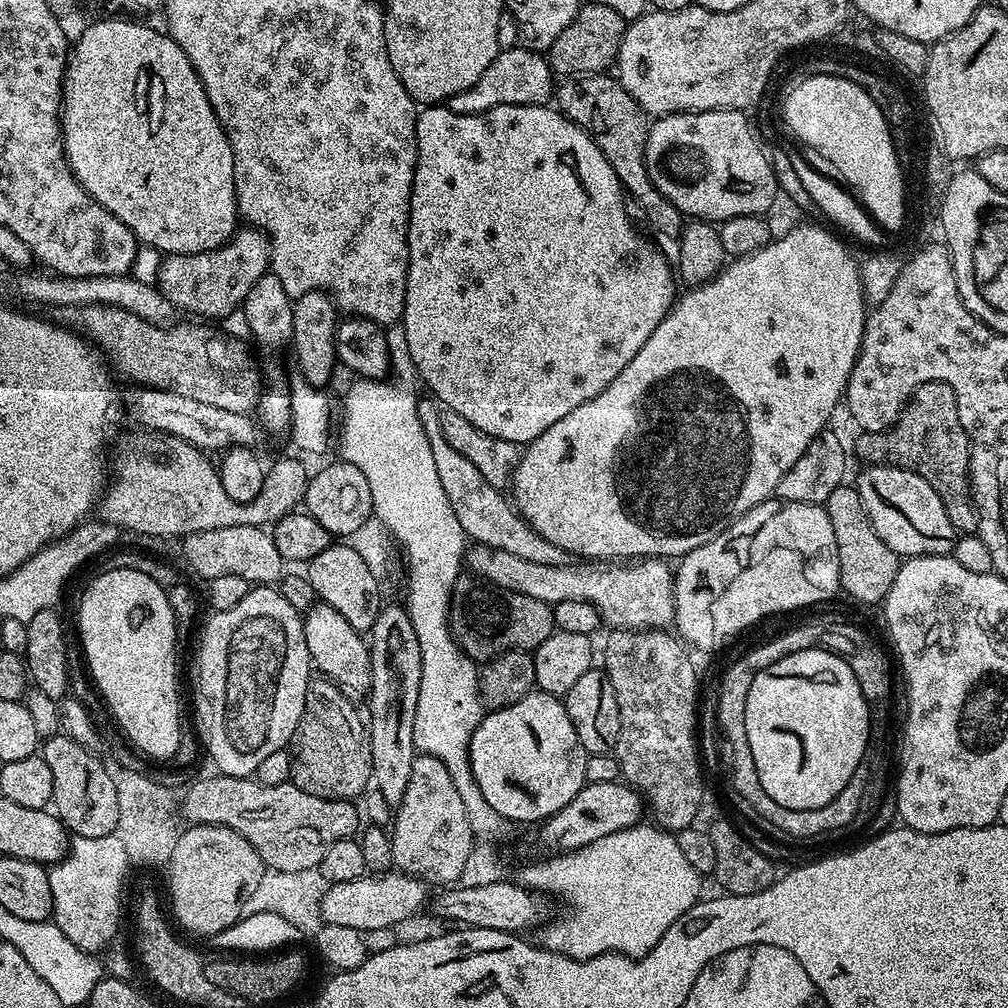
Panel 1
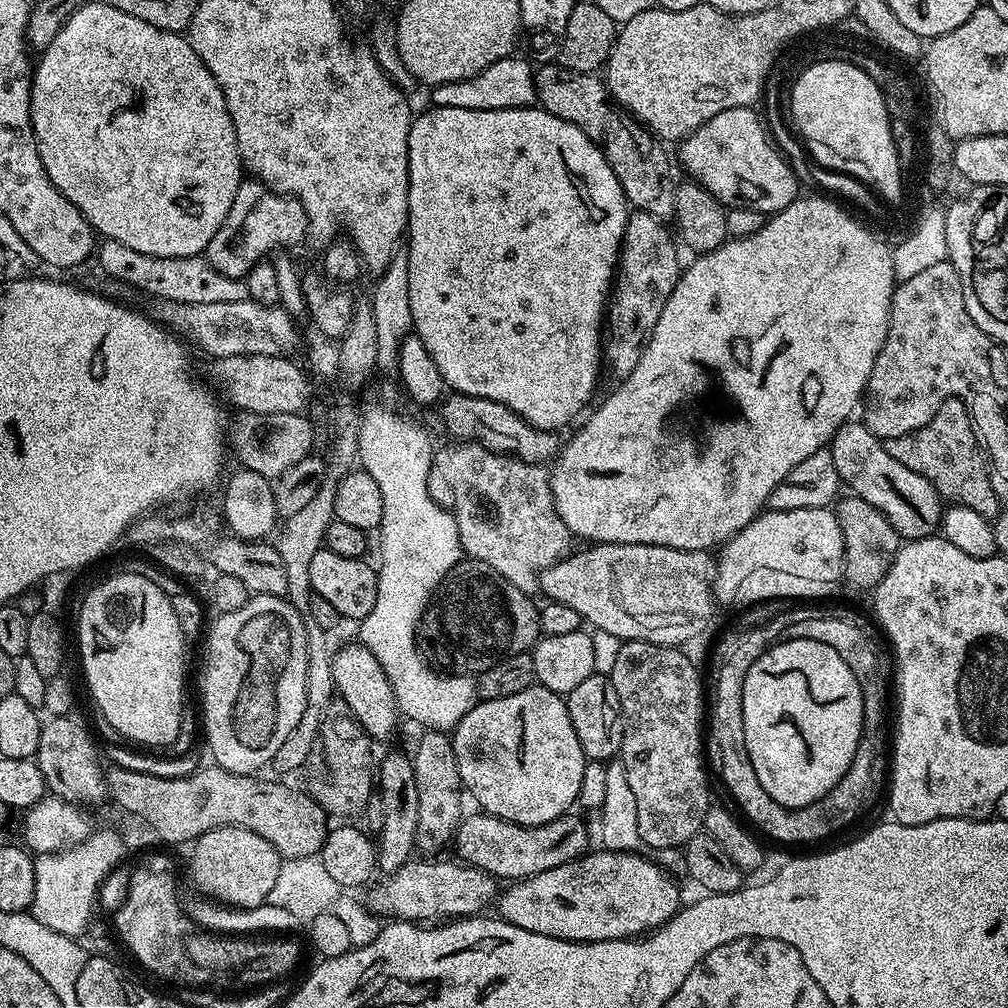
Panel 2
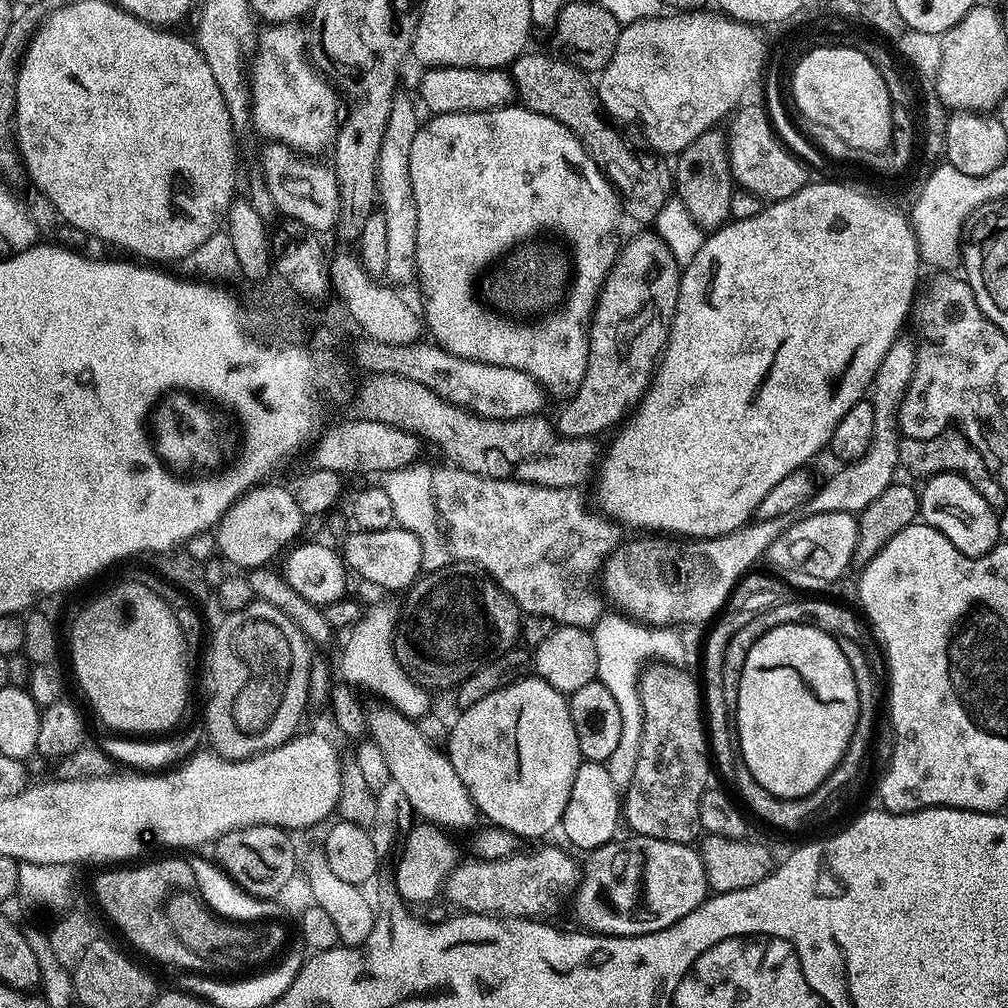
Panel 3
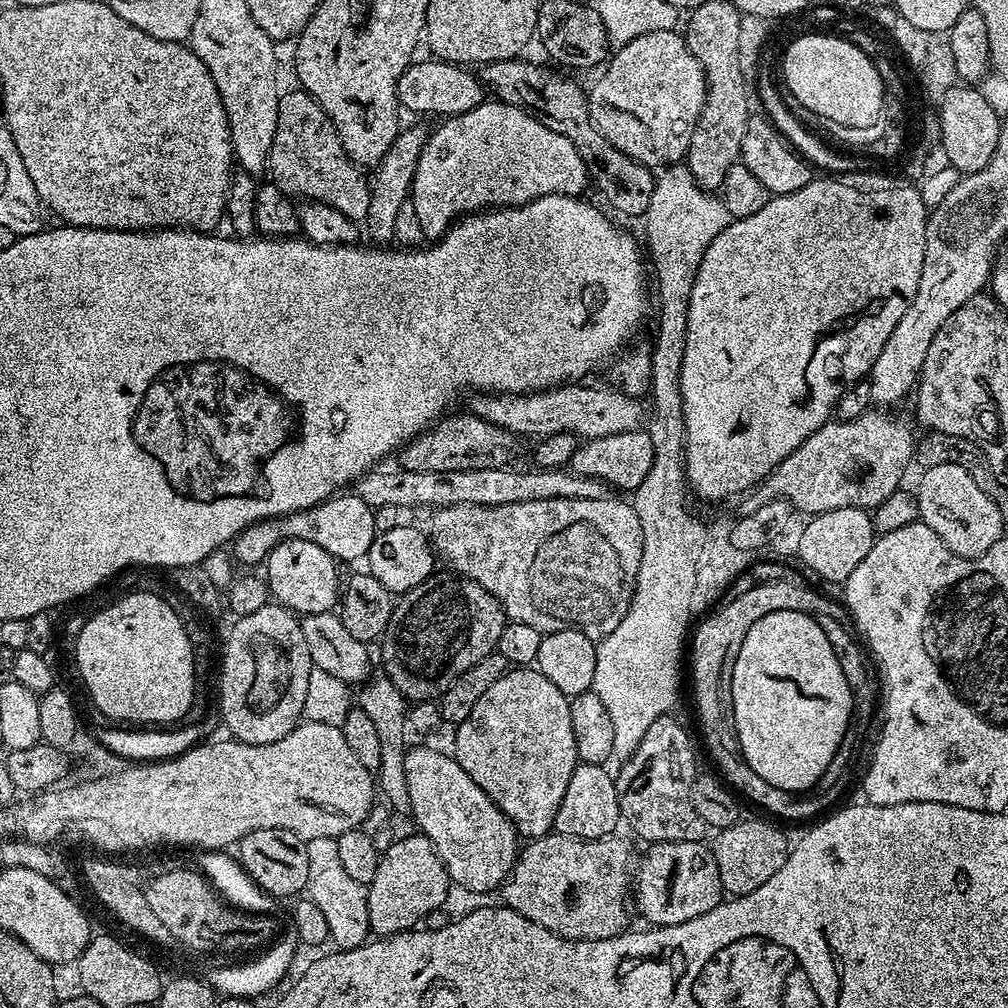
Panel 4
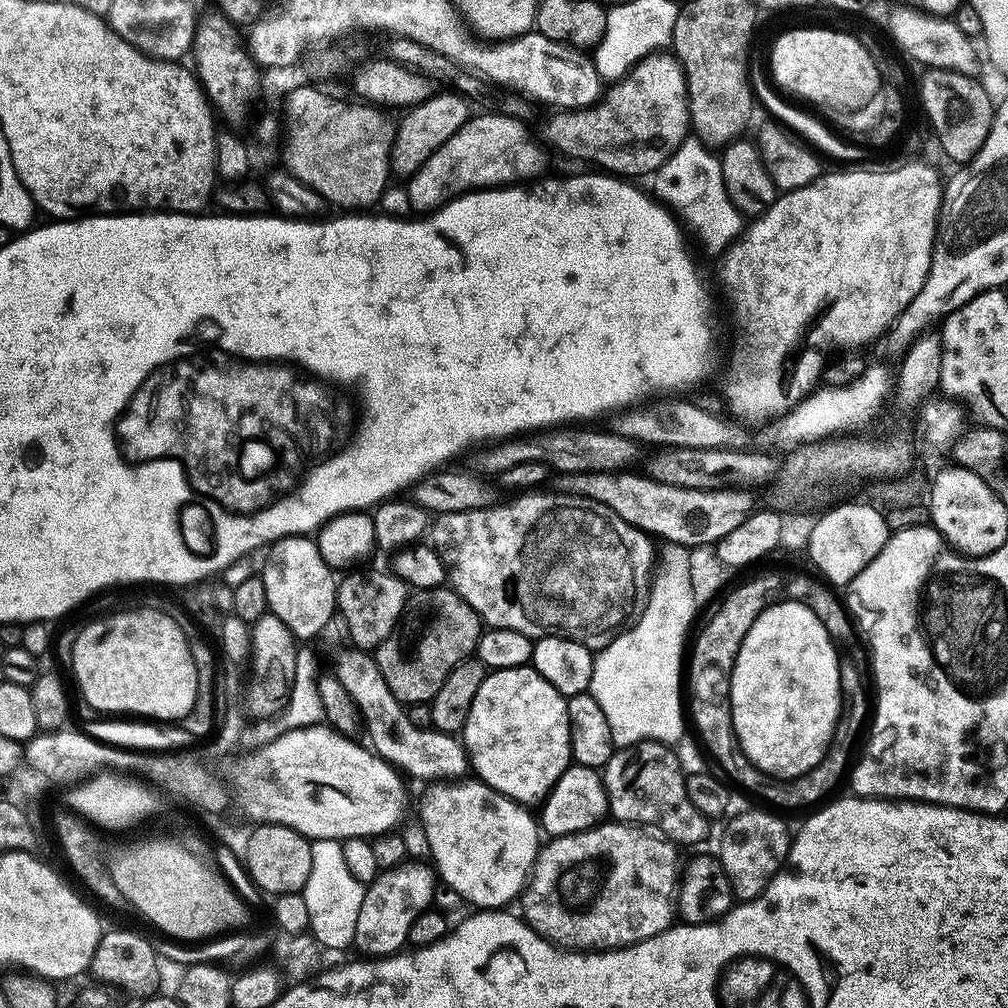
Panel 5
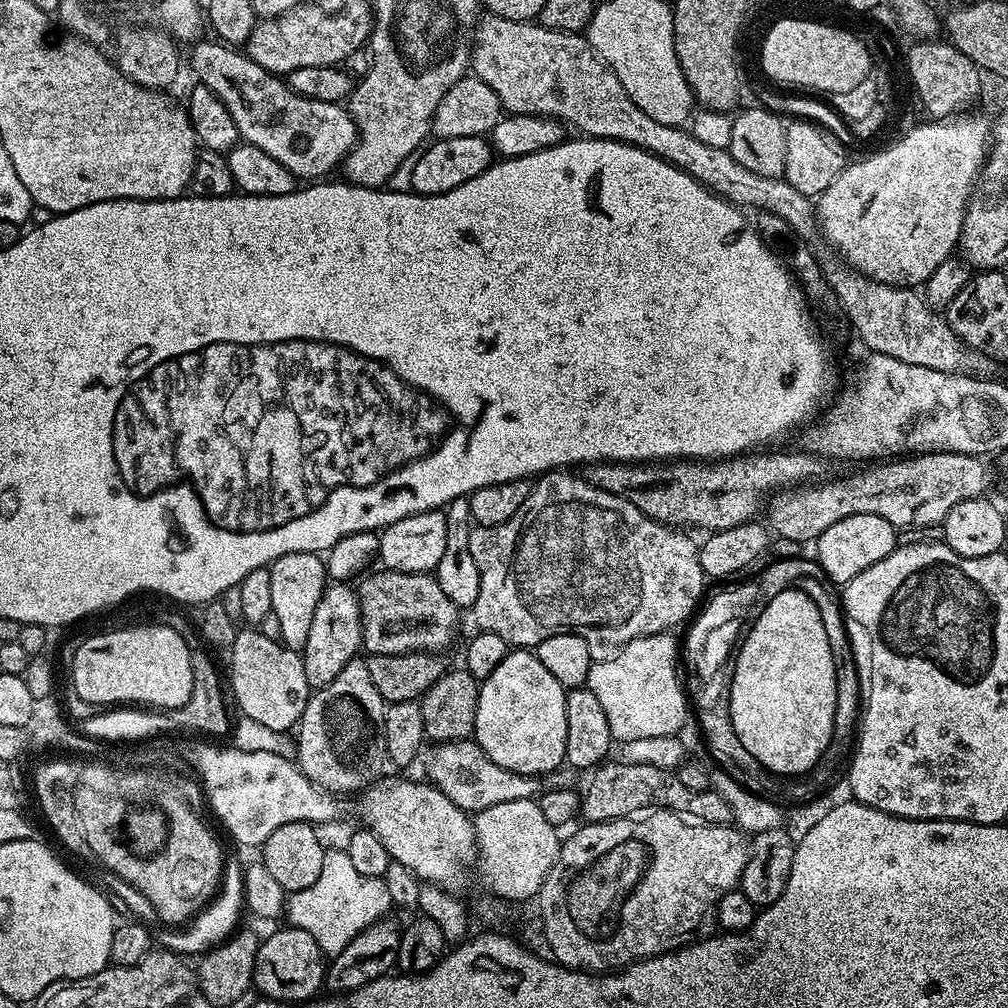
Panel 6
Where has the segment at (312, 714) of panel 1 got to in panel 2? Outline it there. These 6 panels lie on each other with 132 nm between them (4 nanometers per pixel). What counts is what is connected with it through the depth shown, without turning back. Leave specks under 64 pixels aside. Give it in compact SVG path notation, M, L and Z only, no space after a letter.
M347 715L344 716L338 717L337 720L325 719L320 726L318 752L324 755L324 772L328 775L328 781L318 785L314 790L311 789L310 795L329 817L352 818L348 816L359 817L363 813L369 798L374 795L374 760L372 764L372 747L374 744L355 720Z

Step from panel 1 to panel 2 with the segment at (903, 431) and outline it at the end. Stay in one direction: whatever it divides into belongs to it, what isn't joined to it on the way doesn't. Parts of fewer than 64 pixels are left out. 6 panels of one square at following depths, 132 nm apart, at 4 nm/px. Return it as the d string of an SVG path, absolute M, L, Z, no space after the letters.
M944 398L939 404L940 409L937 412L935 409L929 415L926 426L884 441L884 448L890 458L898 458L902 466L929 480L936 488L936 493L945 501L978 510L978 514L982 514L988 521L995 521L1000 515L1000 499L992 485L990 465L976 438L968 407L957 398Z

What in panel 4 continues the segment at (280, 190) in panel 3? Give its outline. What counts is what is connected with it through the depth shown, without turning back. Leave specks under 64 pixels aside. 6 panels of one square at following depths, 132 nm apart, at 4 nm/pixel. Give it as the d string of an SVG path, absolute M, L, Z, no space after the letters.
M303 90L295 91L288 93L285 91L279 97L277 132L274 134L273 148L269 152L266 169L271 183L278 185L290 198L301 196L299 199L304 202L329 204L342 210L342 214L346 214L346 218L363 222L370 210L369 177L350 157L344 155L342 142L338 138L334 126L328 120L328 115L318 106L316 99Z

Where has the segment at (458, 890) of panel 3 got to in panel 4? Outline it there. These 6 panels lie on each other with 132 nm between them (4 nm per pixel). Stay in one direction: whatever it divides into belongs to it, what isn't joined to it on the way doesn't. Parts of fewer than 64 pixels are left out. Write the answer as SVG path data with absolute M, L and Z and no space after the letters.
M551 831L546 836L538 836L527 841L528 844L519 849L516 857L516 864L512 867L511 873L502 885L502 893L504 892L503 903L507 907L514 909L518 914L522 914L522 918L526 918L530 922L534 922L538 926L542 926L546 930L550 930L554 934L558 934L567 940L605 940L606 938L614 938L620 935L629 927L628 924L628 908L630 912L630 885L634 880L634 856L628 853L628 848L619 840L619 835L604 836L601 840L583 840L582 838L570 838L563 836L561 832Z

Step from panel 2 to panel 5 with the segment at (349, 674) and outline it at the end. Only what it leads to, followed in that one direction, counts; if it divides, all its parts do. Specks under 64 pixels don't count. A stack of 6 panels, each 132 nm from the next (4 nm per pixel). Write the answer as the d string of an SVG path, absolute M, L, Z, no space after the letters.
M479 779L473 780L470 784L464 784L468 782L452 782L452 783L438 783L432 782L427 785L428 788L424 792L424 806L420 812L421 816L424 818L424 836L428 839L428 848L432 851L432 860L436 863L434 865L435 871L438 873L439 879L440 876L444 879L443 883L455 890L455 892L460 895L461 901L465 905L473 904L471 907L476 910L500 910L505 906L508 906L508 903L512 899L519 897L523 893L527 882L528 877L532 874L532 868L536 864L536 856L540 853L542 847L542 829L538 823L537 817L532 816L525 805L519 804L517 800L512 800L508 796L502 795L500 792L495 792L495 790L486 783L481 782Z

